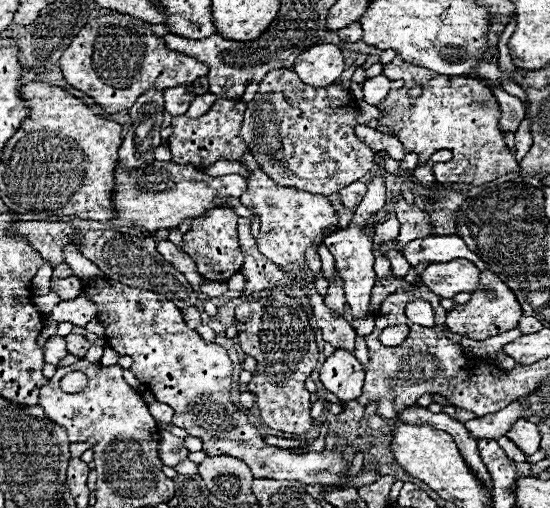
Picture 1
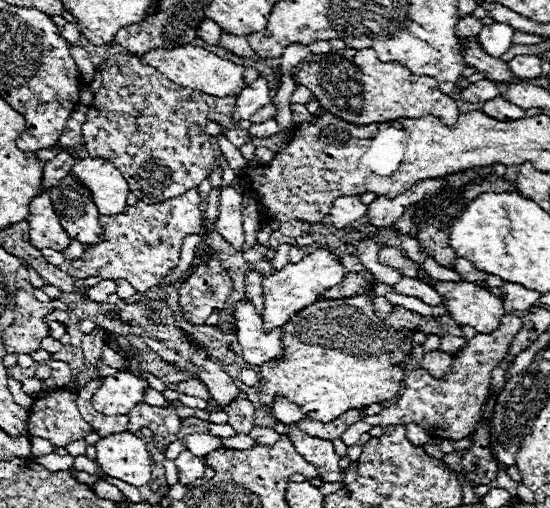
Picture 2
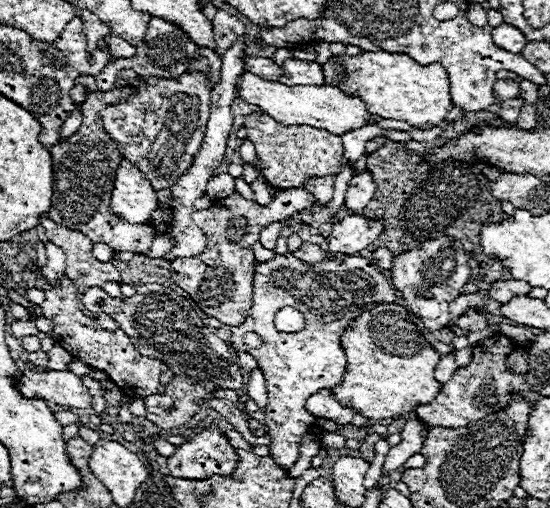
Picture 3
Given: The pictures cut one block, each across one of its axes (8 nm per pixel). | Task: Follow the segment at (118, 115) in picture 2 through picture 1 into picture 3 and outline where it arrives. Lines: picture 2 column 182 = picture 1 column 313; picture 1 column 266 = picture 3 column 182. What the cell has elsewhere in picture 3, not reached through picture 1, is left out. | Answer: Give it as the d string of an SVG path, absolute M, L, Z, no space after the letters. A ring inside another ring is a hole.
M192 70L178 78L146 76L144 82L132 86L132 90L132 98L102 110L102 126L116 142L120 154L138 166L156 192L172 188L188 166L192 166L194 152L202 148L206 122L210 118L210 74Z

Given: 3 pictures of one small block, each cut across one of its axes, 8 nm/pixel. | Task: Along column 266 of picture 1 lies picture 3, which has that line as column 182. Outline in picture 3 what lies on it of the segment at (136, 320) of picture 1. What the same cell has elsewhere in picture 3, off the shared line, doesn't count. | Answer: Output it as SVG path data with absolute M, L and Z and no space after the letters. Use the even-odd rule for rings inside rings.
M208 428L202 434L188 438L184 444L176 448L176 454L168 458L168 470L174 478L188 478L188 480L202 480L210 478L212 474L230 476L232 470L238 464L238 456L234 454L230 442L224 438L224 434L218 428Z

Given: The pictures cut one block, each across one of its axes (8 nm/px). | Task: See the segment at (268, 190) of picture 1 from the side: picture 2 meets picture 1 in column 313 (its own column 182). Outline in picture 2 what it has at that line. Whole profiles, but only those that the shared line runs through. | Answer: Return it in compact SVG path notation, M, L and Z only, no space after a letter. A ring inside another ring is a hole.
M194 188L178 198L158 204L138 202L136 206L126 206L124 212L116 216L102 216L100 224L104 228L104 240L96 246L88 246L84 258L72 262L70 276L100 276L106 280L126 278L138 292L146 292L178 266L184 238L204 232L204 212L200 210L200 204L200 190Z

